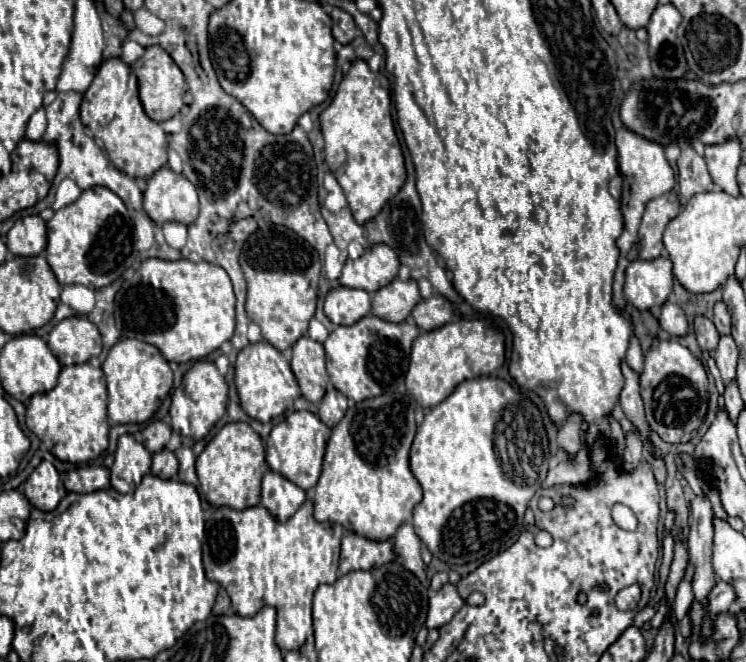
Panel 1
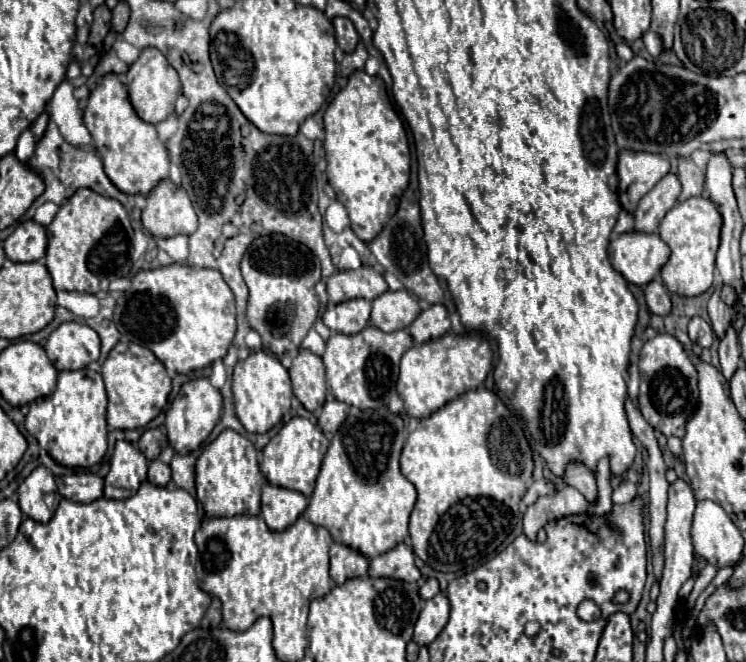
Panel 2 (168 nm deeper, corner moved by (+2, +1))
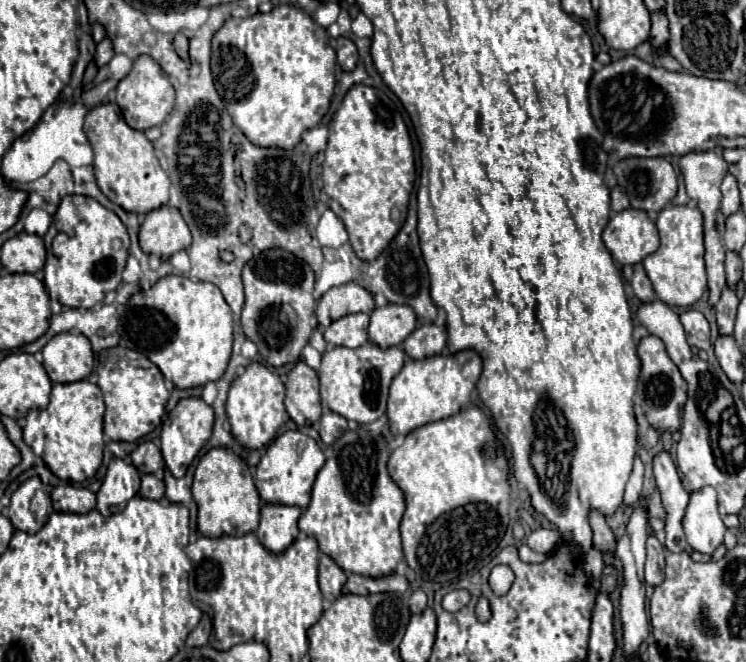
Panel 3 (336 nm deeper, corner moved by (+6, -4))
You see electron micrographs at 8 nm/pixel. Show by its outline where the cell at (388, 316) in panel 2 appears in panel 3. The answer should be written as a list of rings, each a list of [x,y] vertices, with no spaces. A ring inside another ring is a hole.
[[[387,304],[371,312],[369,340],[381,348],[401,344],[417,326],[417,316],[411,306]]]

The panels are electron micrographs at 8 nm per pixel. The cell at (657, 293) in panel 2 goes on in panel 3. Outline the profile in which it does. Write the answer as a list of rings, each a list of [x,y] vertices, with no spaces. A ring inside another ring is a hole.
[[[635,264],[633,270],[635,270],[635,276],[633,276],[633,280],[631,280],[631,286],[633,286],[635,296],[637,296],[641,302],[645,302],[645,304],[655,302],[655,290],[653,290],[651,280],[647,278],[647,274],[645,274],[645,270],[643,270],[643,264]]]

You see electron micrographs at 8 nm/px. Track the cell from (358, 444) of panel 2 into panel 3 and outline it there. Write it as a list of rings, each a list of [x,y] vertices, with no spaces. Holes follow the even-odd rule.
[[[347,430],[339,440],[331,446],[331,458],[323,464],[313,484],[313,494],[309,506],[303,510],[299,518],[299,528],[315,536],[323,554],[331,556],[347,574],[363,574],[363,576],[385,576],[391,574],[399,560],[403,558],[399,524],[405,512],[405,494],[391,480],[387,472],[389,448],[385,436],[371,436],[367,430]]]

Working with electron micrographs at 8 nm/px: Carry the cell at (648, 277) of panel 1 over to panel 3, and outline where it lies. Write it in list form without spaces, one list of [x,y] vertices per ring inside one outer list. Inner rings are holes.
[[[633,208],[613,214],[603,230],[603,242],[619,266],[641,264],[659,248],[655,224],[647,212],[635,212]]]

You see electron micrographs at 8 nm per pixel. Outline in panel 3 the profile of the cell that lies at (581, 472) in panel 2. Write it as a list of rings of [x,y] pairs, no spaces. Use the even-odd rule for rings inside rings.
[[[597,510],[589,512],[589,524],[593,530],[593,544],[597,548],[603,548],[605,552],[613,552],[615,550],[615,536],[605,520],[605,516]]]

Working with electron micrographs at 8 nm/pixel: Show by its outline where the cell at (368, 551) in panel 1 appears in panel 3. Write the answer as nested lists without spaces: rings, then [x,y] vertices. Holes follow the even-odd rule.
[[[321,554],[321,558],[319,558],[319,588],[321,588],[323,596],[333,602],[335,598],[341,596],[345,582],[347,582],[347,574],[343,572],[343,568],[339,568],[333,558]]]

